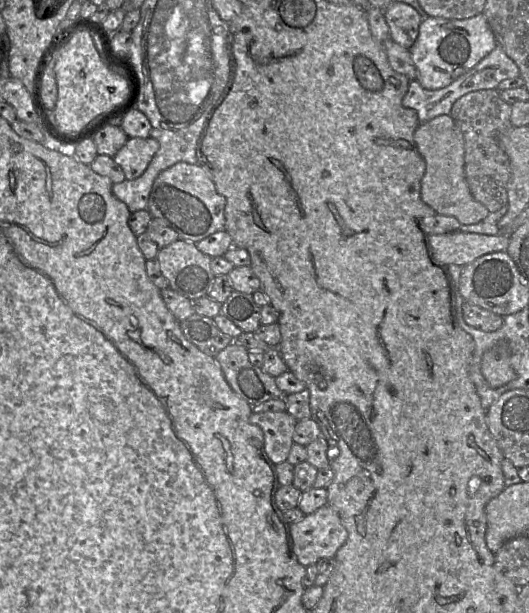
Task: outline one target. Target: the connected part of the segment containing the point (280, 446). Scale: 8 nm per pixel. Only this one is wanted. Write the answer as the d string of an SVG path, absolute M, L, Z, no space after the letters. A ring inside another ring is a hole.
M266 411L253 412L250 421L262 429L264 451L273 464L286 461L294 443L293 434L298 420L287 411Z

